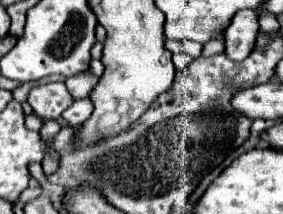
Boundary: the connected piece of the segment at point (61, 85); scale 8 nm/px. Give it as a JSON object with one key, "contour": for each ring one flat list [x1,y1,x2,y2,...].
{"contour":[[53,82,35,86,29,92,29,104,41,120,59,120,63,110,73,104,73,98,64,82]]}

